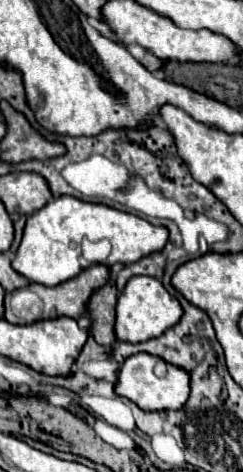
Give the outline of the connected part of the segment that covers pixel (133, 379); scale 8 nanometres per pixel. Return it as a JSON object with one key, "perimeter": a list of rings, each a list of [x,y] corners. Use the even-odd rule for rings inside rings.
{"perimeter":[[[136,353],[122,363],[114,391],[130,399],[144,411],[166,411],[166,409],[180,409],[186,403],[190,395],[190,383],[186,371],[162,361],[160,357],[148,353]]]}

